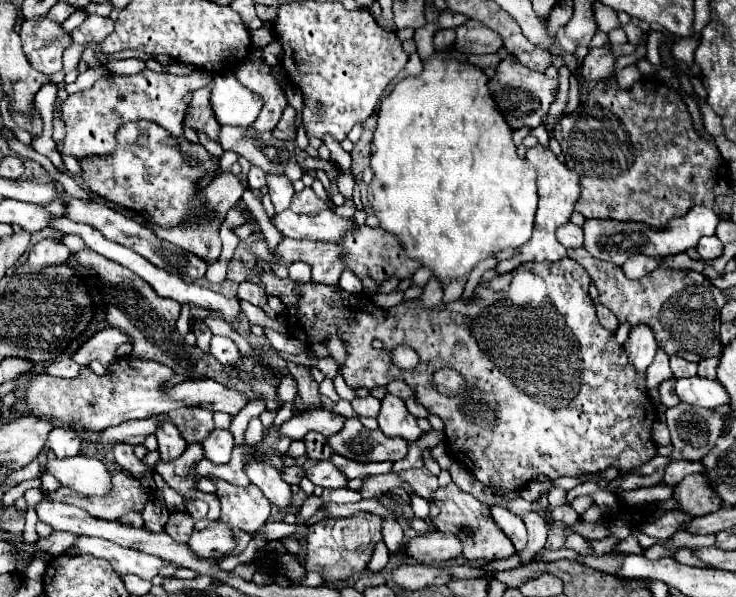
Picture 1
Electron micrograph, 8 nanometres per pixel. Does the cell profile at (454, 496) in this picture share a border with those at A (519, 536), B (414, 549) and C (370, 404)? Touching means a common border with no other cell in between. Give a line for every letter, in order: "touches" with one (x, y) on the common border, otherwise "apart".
A: touches (502, 530)
B: touches (453, 534)
C: apart

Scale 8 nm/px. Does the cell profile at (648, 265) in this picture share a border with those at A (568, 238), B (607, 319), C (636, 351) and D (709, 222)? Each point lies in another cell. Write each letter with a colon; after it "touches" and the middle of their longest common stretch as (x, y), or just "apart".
A: apart
B: apart
C: apart
D: touches (644, 255)

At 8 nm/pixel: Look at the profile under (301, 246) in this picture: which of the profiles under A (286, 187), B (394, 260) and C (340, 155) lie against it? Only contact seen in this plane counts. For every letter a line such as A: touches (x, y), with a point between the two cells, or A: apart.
A: apart
B: touches (346, 254)
C: apart

